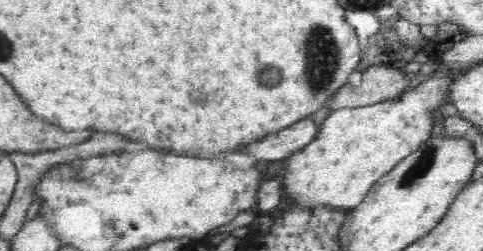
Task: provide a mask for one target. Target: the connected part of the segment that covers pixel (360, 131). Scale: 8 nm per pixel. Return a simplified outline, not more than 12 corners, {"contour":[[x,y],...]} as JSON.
{"contour":[[452,72],[331,110],[288,157],[287,202],[359,206],[429,140]]}

